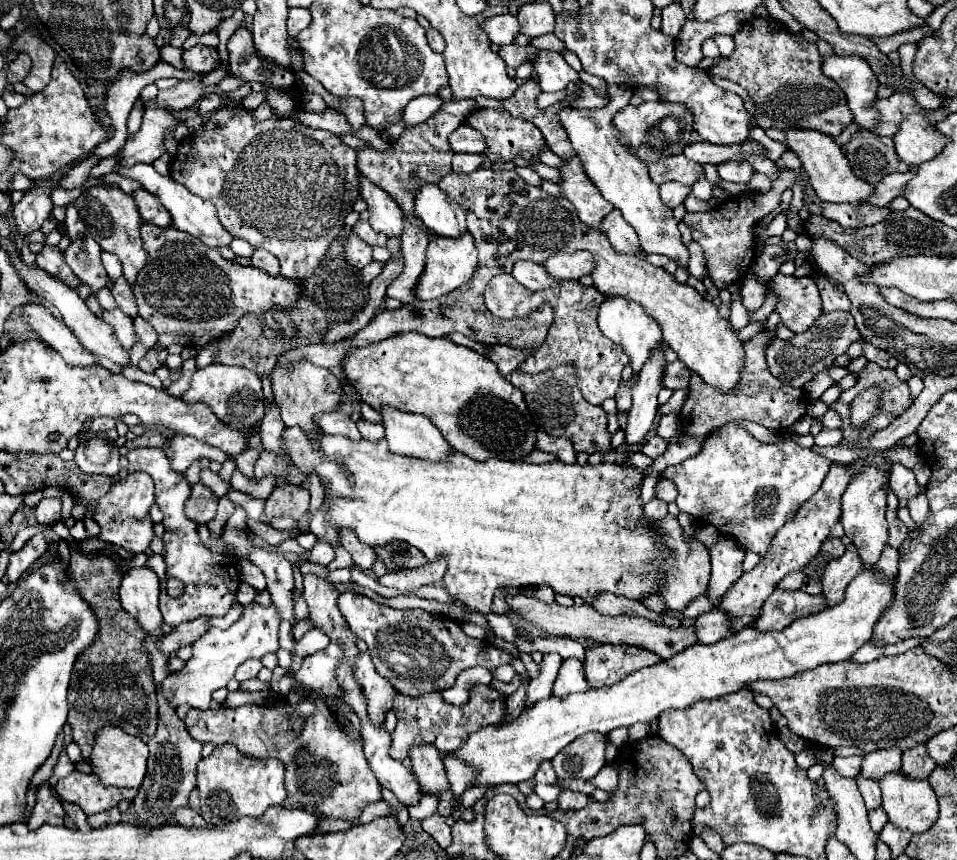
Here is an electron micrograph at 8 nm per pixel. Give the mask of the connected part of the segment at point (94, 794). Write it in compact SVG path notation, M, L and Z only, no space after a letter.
M74 770L70 776L62 778L56 784L56 792L62 796L62 800L78 804L88 816L110 810L122 800L134 800L138 794L134 788L120 790L104 786L96 774L84 774L80 770Z

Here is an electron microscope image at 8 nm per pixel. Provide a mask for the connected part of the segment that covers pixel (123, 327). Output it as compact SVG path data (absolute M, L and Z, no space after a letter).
M116 308L114 310L100 310L96 316L114 328L114 336L118 338L122 348L130 352L134 342L136 342L136 332L134 332L132 318L128 318L126 314L120 314L120 310L116 310Z

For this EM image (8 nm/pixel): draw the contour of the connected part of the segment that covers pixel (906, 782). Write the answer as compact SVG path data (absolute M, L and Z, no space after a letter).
M892 772L880 780L880 788L882 788L882 808L888 814L888 820L896 828L908 830L912 834L922 834L936 824L938 800L928 780L910 780L910 778L904 778L900 772Z

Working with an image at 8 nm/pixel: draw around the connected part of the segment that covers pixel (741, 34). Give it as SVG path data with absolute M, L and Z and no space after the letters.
M754 16L742 22L734 42L736 50L732 56L714 62L708 74L732 80L748 92L756 106L754 120L760 128L818 130L836 138L852 122L846 94L834 80L824 76L816 44L806 42L802 36L792 36L782 22L770 16Z

